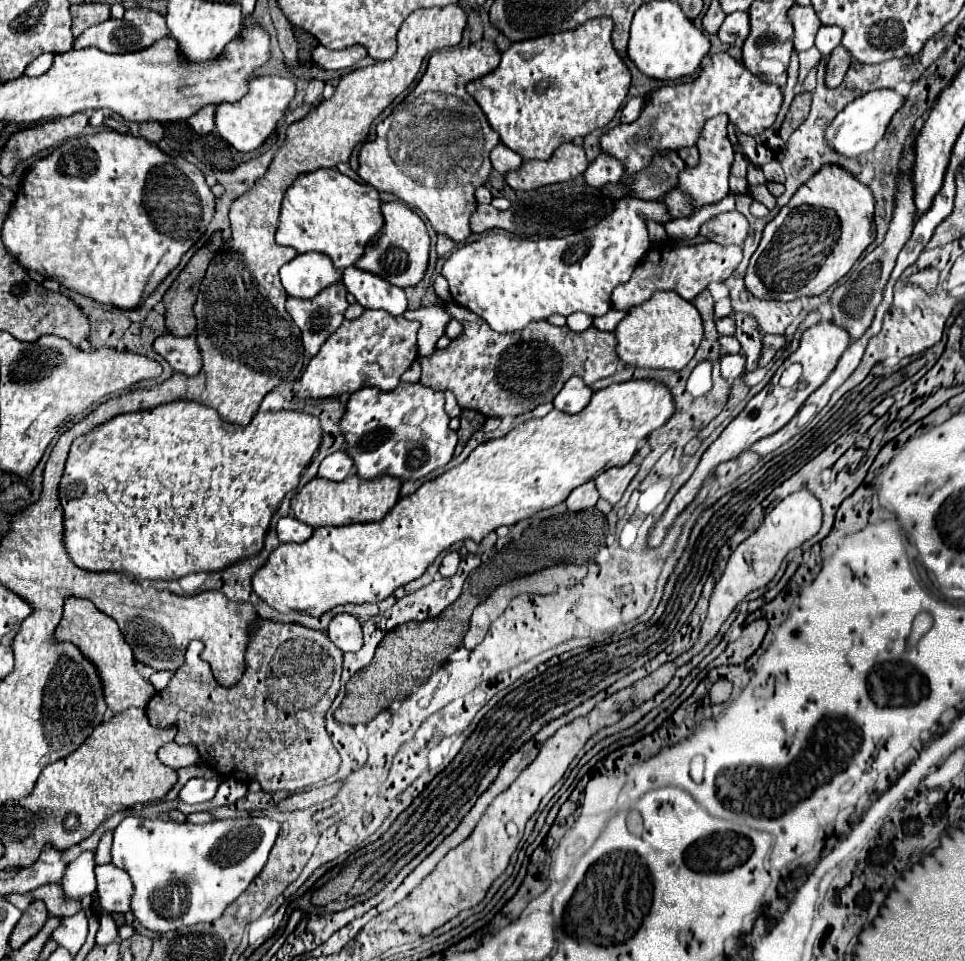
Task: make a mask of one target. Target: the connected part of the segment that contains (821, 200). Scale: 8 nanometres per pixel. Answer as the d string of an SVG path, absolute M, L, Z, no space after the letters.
M826 165L818 175L812 175L766 225L746 271L746 287L754 291L756 297L780 301L822 295L852 269L874 239L872 191L844 167Z

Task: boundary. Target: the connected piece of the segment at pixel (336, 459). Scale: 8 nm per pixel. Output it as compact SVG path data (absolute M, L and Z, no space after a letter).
M338 451L338 453L328 455L328 457L320 463L318 477L328 479L328 481L342 481L342 479L348 477L350 469L352 469L352 459L350 459L344 451Z

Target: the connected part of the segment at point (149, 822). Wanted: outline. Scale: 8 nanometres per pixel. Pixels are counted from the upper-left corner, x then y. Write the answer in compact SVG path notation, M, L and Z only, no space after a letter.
M128 815L114 831L112 863L124 869L134 883L136 891L132 897L132 913L136 919L150 931L176 931L186 925L218 919L224 909L234 903L234 899L238 899L238 895L244 893L260 875L278 833L280 823L270 817L238 817L194 825L164 821L160 817L142 819Z

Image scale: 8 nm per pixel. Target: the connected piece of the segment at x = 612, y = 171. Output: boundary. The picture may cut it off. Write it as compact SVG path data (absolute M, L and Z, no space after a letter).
M598 155L598 159L594 163L590 163L590 167L586 169L584 181L586 181L586 185L590 185L594 189L604 189L606 185L618 183L622 173L624 173L624 167L614 157Z

